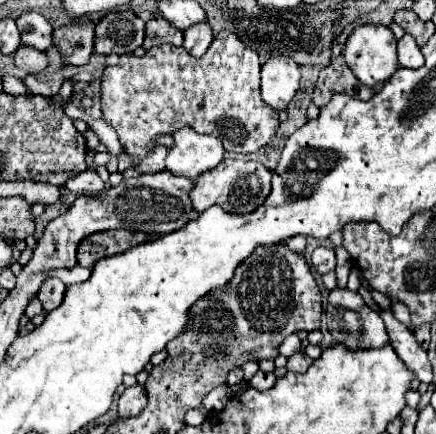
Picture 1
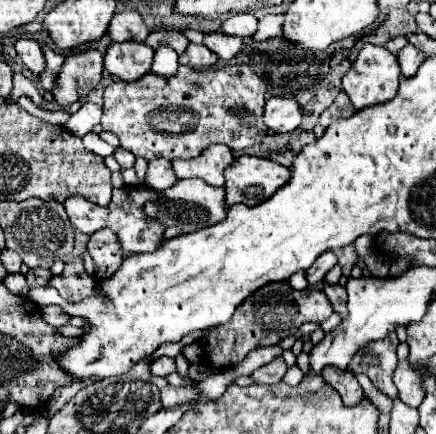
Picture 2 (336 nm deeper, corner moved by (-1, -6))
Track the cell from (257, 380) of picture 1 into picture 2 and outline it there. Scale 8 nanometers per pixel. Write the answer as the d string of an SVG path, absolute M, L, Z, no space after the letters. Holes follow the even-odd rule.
M294 364L292 368L288 368L288 372L286 372L286 376L282 378L286 384L290 384L290 386L298 386L300 382L302 382L302 378L304 378L304 372Z

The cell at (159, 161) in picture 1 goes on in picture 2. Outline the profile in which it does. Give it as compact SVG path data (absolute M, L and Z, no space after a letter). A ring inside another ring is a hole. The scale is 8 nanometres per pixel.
M156 158L152 162L148 162L148 176L146 176L146 186L156 190L156 192L162 192L166 190L168 186L174 186L176 182L176 174L172 170L172 162L166 160L166 158Z

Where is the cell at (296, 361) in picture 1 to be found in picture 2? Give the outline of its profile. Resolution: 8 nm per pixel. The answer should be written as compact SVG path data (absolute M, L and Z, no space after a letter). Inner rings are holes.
M328 366L322 374L324 380L328 380L328 384L332 388L336 388L342 396L342 402L346 406L356 406L356 402L362 402L366 396L364 396L364 390L362 386L358 384L356 376L352 372L342 372L342 370L334 370L332 366Z

